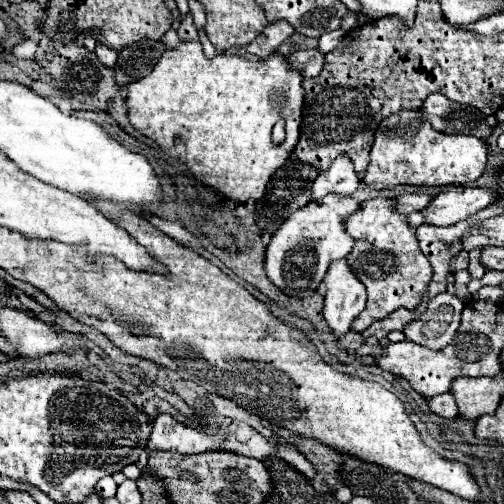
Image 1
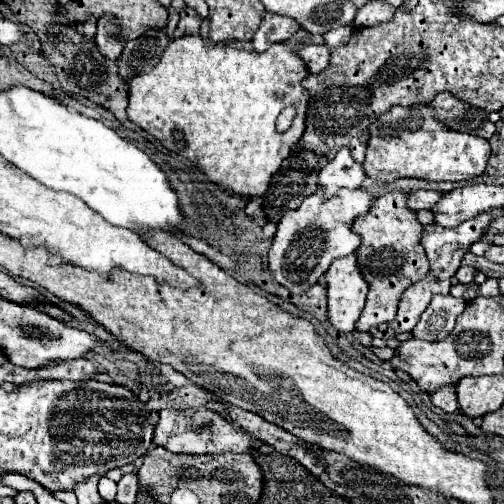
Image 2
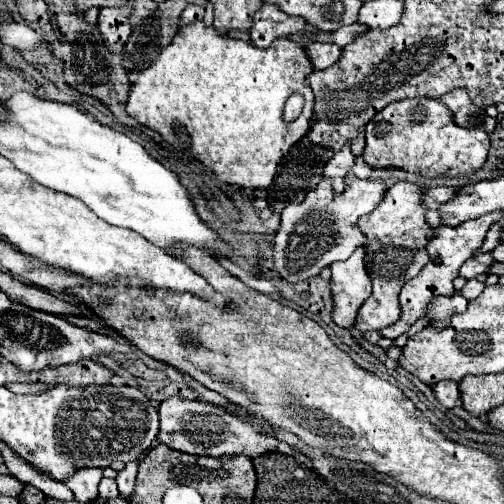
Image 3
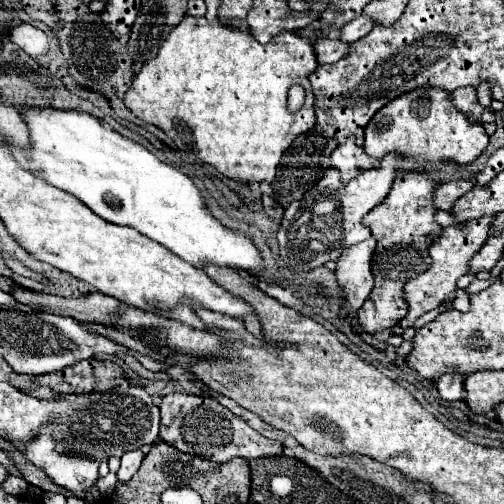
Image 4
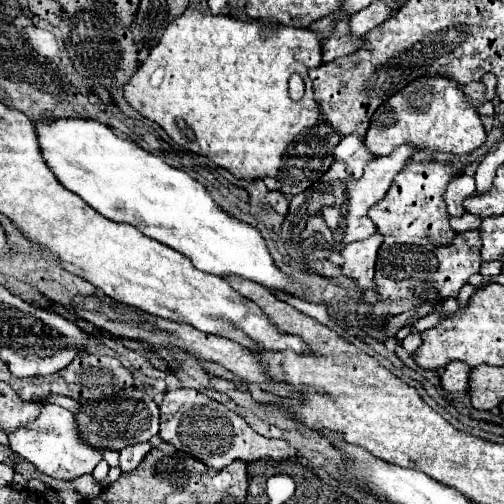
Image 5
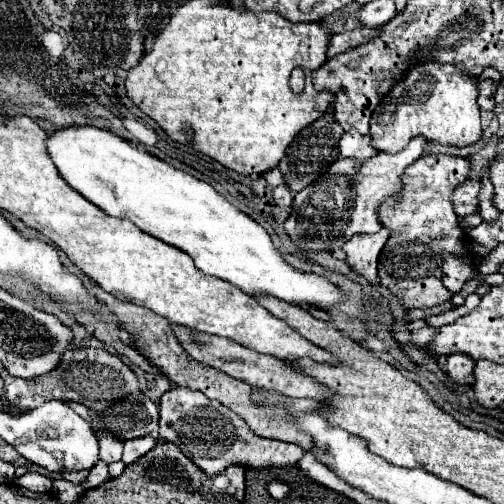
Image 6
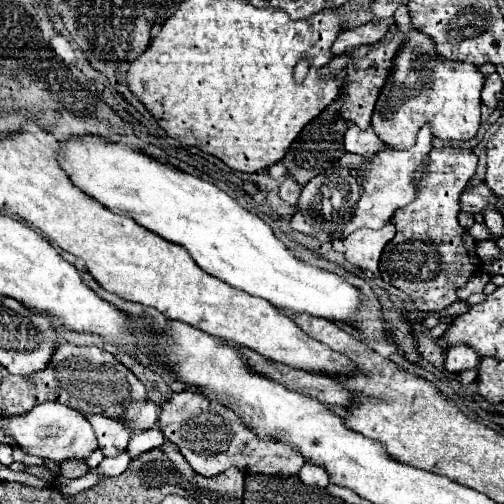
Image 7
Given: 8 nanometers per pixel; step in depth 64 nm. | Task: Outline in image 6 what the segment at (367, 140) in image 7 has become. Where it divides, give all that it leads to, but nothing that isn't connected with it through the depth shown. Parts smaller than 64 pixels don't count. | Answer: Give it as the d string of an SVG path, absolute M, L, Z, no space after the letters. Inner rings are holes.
M356 130L346 132L340 142L338 142L338 150L342 158L354 158L354 160L368 160L372 156L376 156L378 152L370 146L370 136L362 136Z

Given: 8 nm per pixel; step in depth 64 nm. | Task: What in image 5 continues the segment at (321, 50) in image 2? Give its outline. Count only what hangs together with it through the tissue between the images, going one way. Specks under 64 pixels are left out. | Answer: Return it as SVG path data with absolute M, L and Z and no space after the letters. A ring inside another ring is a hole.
M342 36L342 38L326 38L322 40L322 60L330 62L340 56L348 56L360 48L364 38L352 38L352 36Z

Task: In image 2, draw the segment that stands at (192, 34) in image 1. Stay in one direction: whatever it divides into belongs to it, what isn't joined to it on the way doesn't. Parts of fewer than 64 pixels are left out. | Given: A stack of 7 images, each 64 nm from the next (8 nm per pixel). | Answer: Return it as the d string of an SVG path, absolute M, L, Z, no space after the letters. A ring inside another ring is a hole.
M184 8L180 12L180 22L176 28L176 36L188 36L188 34L198 34L202 20L198 20L196 12L192 8Z

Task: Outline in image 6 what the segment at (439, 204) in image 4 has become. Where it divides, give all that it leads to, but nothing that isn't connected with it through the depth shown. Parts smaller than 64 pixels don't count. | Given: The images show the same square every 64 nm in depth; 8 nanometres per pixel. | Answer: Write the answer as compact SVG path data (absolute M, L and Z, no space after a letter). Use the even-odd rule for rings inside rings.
M464 180L464 184L456 186L452 192L452 206L456 210L456 216L464 218L468 214L474 214L478 208L478 192L480 192L480 182L478 180Z

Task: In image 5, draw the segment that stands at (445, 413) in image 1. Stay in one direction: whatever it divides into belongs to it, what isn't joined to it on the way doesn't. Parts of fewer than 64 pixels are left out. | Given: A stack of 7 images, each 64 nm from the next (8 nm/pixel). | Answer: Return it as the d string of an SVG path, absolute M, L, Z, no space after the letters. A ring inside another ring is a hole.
M450 362L440 374L440 386L444 392L464 392L468 388L468 366L464 362Z

